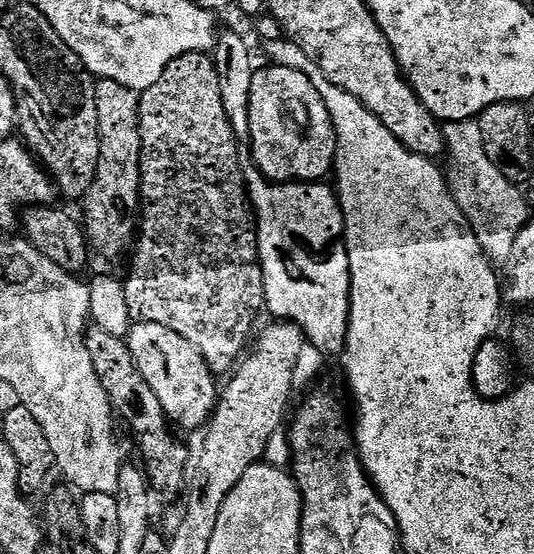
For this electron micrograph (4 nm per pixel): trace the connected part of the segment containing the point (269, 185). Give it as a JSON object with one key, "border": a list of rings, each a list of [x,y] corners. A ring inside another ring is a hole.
{"border":[[[255,166],[243,169],[246,195],[250,201],[251,211],[254,213],[254,231],[256,233],[256,251],[260,258],[260,270],[264,279],[264,308],[270,317],[277,321],[288,321],[296,324],[304,334],[304,339],[317,353],[336,352],[343,353],[344,345],[348,343],[348,311],[352,305],[352,279],[350,278],[350,262],[348,261],[348,248],[344,244],[344,211],[340,209],[340,197],[335,191],[327,188],[324,182],[308,182],[301,186],[292,182],[273,182],[260,173]]]}

